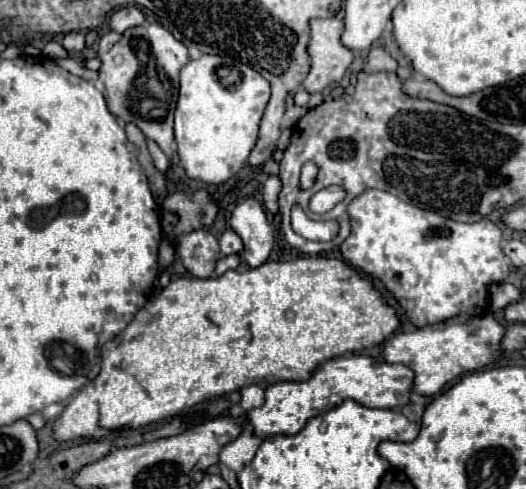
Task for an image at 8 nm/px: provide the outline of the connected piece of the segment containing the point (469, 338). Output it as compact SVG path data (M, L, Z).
M484 313L482 317L458 315L450 321L442 321L436 325L426 325L416 331L396 331L384 341L382 357L386 363L402 363L414 371L414 393L420 395L436 395L450 381L460 377L462 373L480 369L492 359L498 357L500 341L504 337L504 327L492 317L492 313Z

